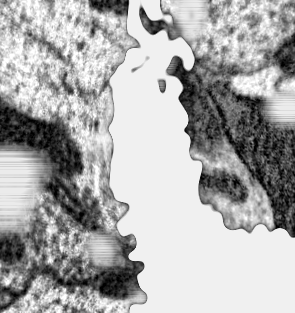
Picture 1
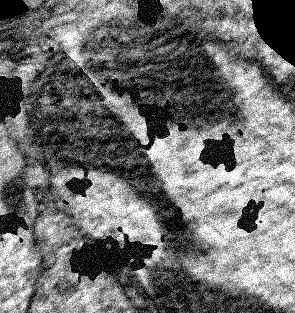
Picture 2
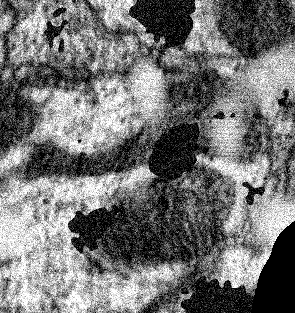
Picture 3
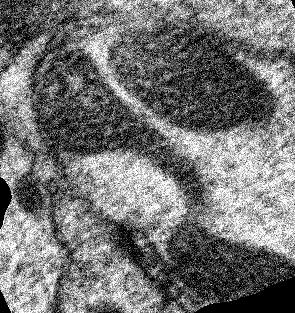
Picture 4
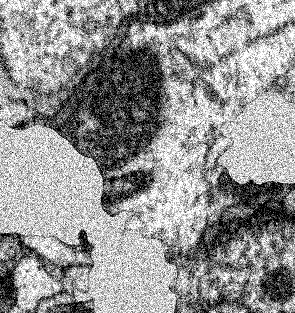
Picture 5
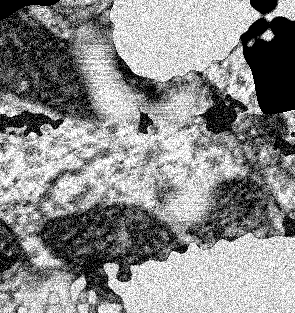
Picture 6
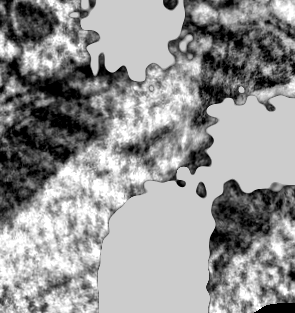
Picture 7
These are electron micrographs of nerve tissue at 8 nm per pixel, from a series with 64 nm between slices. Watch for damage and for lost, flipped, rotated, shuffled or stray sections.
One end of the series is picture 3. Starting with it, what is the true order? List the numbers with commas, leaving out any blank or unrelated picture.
3, 2, 4, 7, 6, 5, 1

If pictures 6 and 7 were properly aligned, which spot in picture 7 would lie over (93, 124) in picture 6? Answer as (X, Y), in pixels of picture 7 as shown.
(109, 131)

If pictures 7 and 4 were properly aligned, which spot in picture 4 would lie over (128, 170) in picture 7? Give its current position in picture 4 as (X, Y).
(212, 180)

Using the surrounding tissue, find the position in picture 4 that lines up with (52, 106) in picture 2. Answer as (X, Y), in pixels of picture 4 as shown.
(58, 96)

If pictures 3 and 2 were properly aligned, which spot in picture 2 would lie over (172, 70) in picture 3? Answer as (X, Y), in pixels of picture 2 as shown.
(48, 168)

